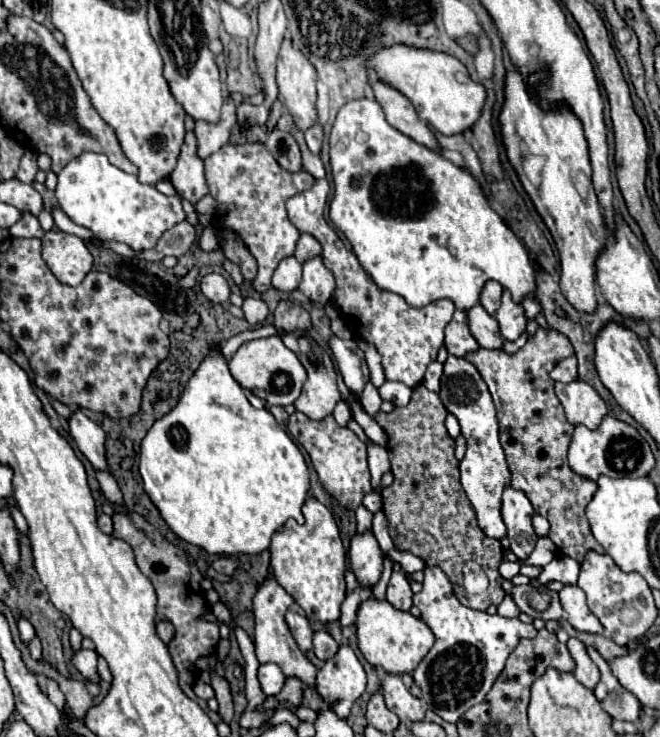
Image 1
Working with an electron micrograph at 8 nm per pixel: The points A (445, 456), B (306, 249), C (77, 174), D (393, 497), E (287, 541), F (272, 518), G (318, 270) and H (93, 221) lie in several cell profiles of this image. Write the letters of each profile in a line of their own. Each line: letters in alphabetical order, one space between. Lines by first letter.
A D
B
C H
E
F
G

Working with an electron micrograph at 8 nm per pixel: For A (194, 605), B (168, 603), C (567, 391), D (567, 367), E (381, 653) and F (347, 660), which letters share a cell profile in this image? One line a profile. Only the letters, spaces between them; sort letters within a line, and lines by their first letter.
A B
C
D
E
F

